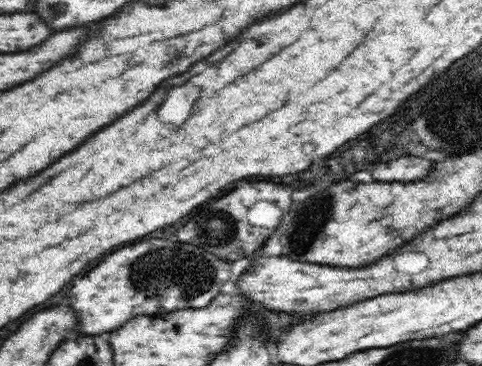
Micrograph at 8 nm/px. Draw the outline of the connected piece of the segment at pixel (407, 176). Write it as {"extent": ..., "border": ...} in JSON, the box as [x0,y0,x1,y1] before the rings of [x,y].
{"extent":[371,157,433,181],"border":[[[399,157],[389,163],[377,163],[371,171],[377,181],[417,181],[431,173],[433,161],[423,157]]]}

